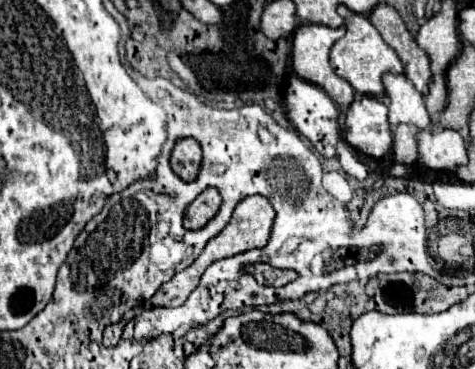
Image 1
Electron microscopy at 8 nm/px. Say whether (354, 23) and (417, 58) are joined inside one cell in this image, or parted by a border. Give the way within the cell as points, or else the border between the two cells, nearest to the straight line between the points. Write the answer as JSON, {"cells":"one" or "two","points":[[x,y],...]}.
{"cells":"two","points":[[367,15],[369,21],[371,21],[381,34],[381,37],[383,37],[383,41],[397,52],[404,67]]}

